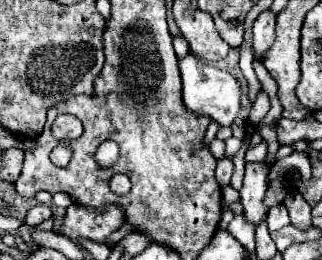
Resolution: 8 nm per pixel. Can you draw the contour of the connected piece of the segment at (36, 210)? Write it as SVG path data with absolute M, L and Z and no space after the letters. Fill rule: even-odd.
M37 205L37 207L33 207L33 209L27 213L25 223L27 223L27 225L39 225L39 223L43 223L43 221L49 219L49 217L53 217L53 211L51 211L47 205Z

